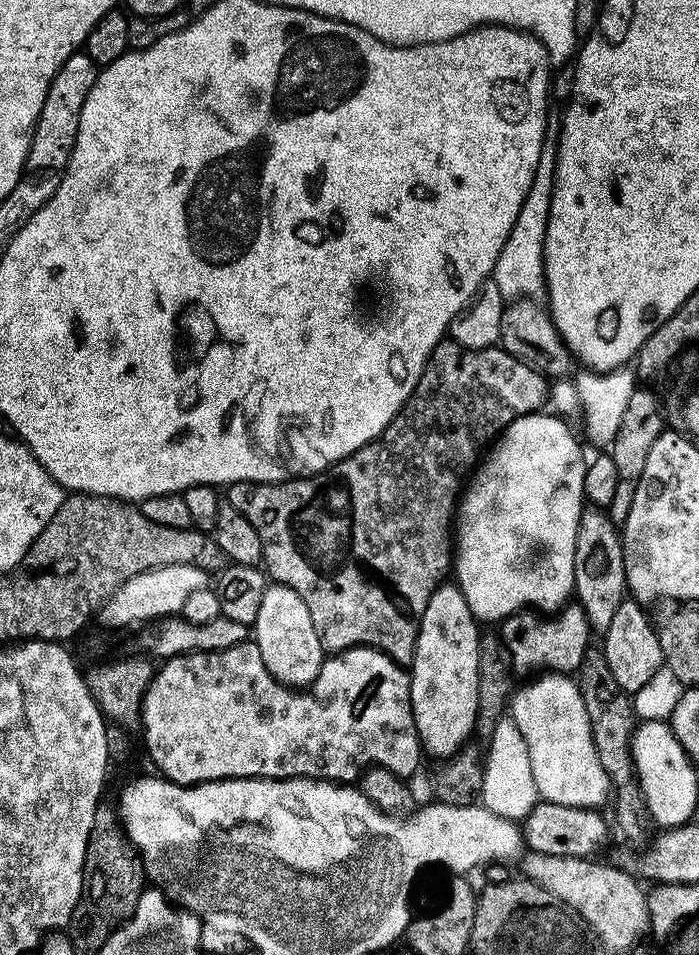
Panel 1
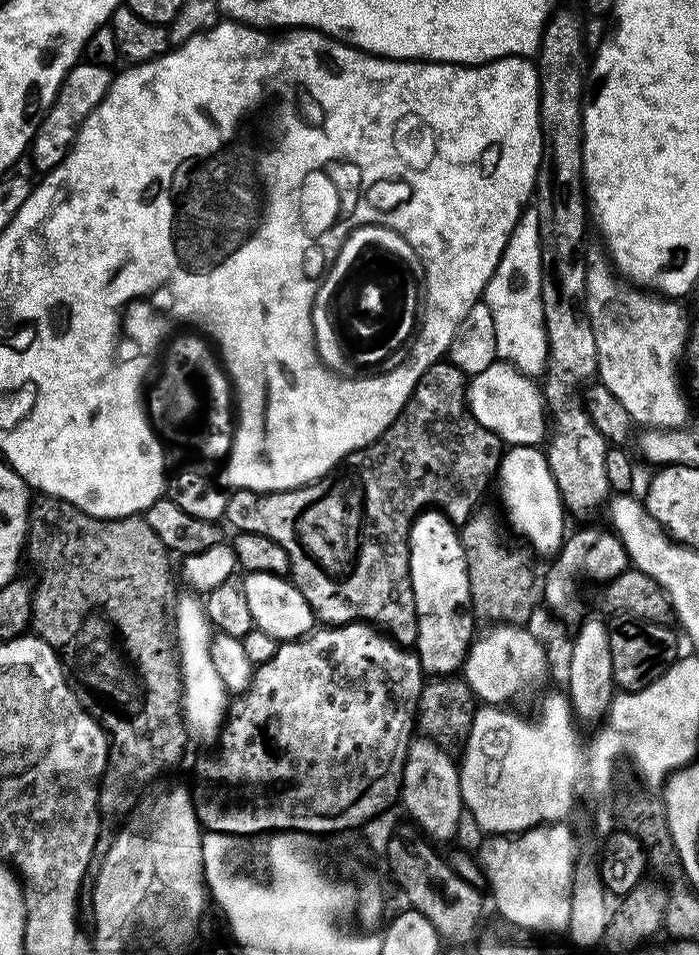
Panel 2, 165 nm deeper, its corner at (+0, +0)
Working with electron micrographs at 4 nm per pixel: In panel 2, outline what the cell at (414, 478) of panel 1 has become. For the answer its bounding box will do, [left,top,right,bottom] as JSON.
[224,362,502,646]

